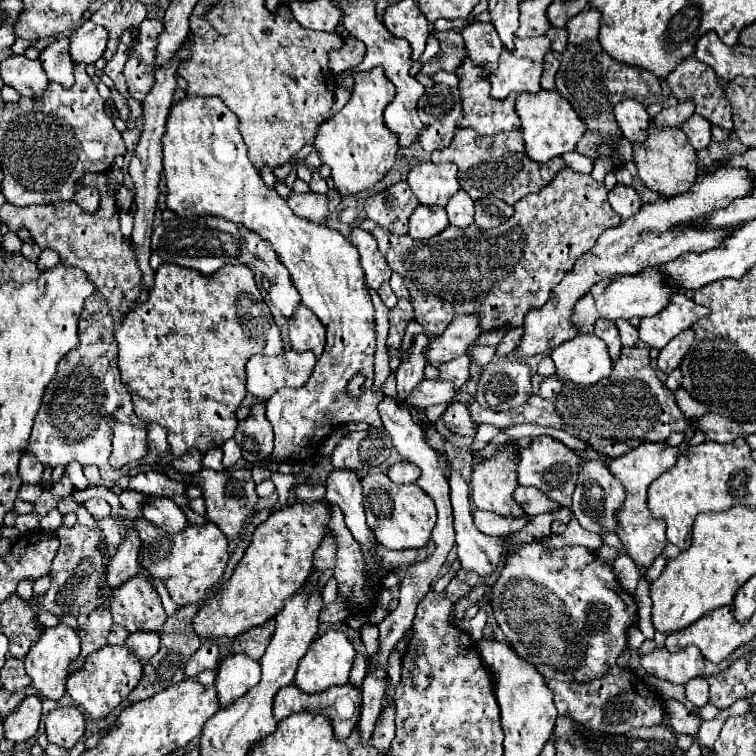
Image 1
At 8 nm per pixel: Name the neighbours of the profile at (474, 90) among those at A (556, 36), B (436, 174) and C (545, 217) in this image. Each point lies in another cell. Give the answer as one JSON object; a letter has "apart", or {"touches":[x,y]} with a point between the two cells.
{"A":"apart","B":"apart","C":"apart"}

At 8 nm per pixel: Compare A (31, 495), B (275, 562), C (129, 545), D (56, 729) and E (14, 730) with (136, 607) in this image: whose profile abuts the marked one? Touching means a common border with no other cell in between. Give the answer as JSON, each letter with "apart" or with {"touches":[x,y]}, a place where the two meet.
{"A":"apart","B":"apart","C":{"touches":[125,580]},"D":"apart","E":"apart"}

